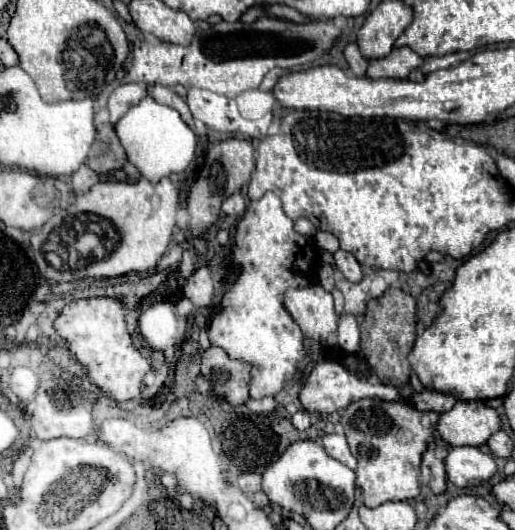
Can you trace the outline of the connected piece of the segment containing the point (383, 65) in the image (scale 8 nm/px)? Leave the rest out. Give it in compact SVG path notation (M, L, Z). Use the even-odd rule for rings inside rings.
M394 47L392 53L386 57L370 59L366 75L370 79L380 79L380 77L406 79L408 73L420 65L422 65L422 57L416 55L410 47Z

